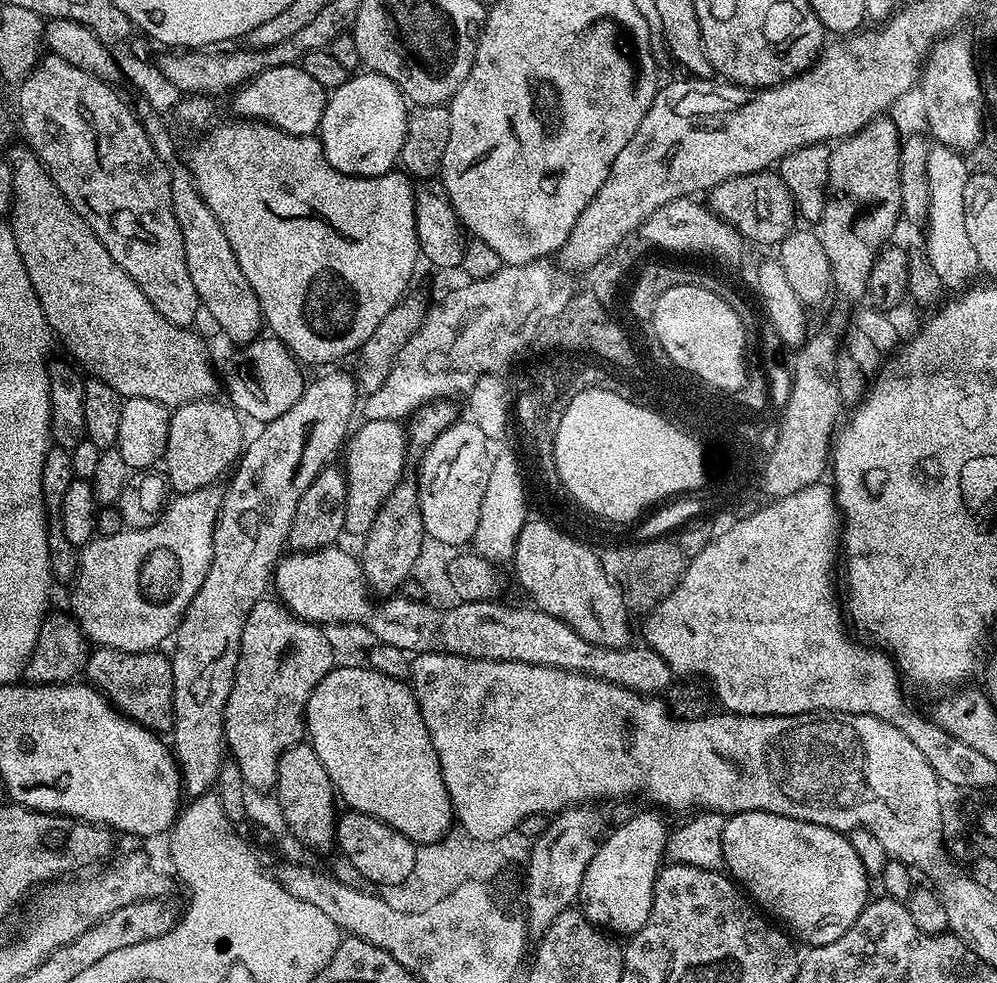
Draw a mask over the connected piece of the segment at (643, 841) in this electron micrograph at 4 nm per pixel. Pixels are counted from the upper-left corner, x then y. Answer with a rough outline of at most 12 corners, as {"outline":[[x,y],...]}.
{"outline":[[646,808],[600,842],[580,887],[592,924],[649,921],[670,835]]}

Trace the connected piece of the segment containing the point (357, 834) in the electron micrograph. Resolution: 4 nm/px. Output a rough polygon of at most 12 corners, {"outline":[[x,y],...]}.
{"outline":[[345,811],[335,843],[374,886],[405,882],[417,845]]}

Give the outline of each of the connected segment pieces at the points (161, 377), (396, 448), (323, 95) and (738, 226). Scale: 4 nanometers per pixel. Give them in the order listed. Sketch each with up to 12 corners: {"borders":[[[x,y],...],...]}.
{"borders":[[[31,148],[10,227],[67,355],[121,398],[215,397],[203,335],[110,258]],[[364,420],[348,452],[347,535],[363,537],[410,453],[399,420]],[[296,64],[231,97],[237,117],[295,136],[319,129],[329,93]],[[775,171],[714,186],[706,203],[745,241],[778,246],[797,227]]]}

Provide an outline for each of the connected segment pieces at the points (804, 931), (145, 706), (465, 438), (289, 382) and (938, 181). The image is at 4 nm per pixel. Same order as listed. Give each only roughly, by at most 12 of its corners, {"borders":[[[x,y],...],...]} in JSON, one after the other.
{"borders":[[[769,812],[724,821],[727,875],[808,946],[870,899],[845,833]],[[97,647],[87,683],[129,720],[172,727],[163,651]],[[465,418],[434,438],[418,475],[424,531],[464,546],[494,459]],[[268,334],[233,351],[222,384],[267,422],[306,387],[301,361]],[[932,146],[930,265],[945,289],[978,272],[962,194],[970,167],[959,151]]]}

